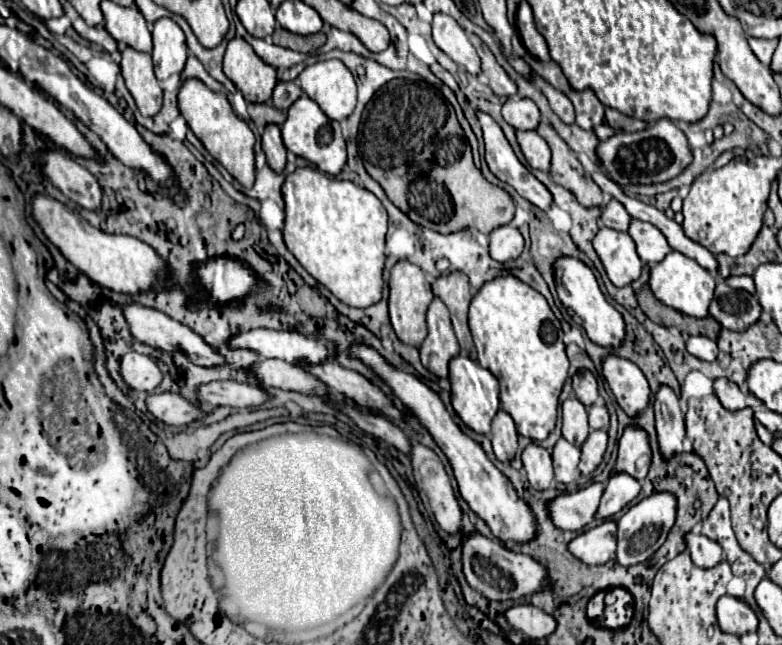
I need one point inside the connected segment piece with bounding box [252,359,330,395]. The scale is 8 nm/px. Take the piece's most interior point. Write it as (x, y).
(273, 372)

